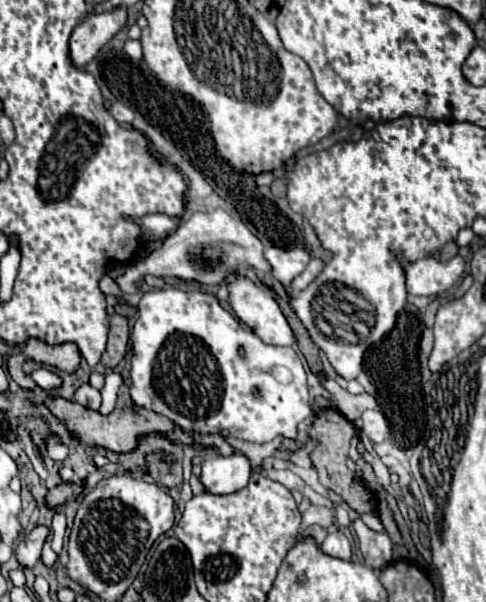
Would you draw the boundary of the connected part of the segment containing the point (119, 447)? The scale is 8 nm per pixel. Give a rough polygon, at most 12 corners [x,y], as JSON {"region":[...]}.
{"region":[[128,387],[110,415],[66,399],[50,411],[82,443],[124,453],[138,435],[160,431],[192,443],[170,419],[134,405]]}

